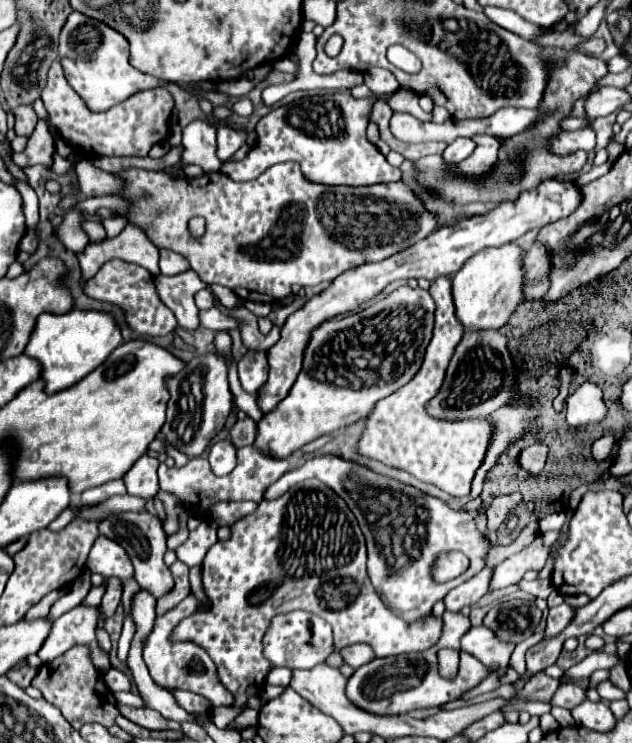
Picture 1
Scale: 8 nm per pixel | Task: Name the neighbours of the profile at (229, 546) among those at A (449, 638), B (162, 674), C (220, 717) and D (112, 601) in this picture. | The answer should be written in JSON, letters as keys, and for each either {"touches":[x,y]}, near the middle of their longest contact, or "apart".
{"A":{"touches":[417,651]},"B":{"touches":[205,652]},"C":{"touches":[237,707]},"D":"apart"}

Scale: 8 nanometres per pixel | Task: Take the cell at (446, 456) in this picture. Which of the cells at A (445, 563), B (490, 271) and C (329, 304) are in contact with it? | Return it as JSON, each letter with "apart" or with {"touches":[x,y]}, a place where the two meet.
{"A":"apart","B":{"touches":[454,308]},"C":{"touches":[439,276]}}

